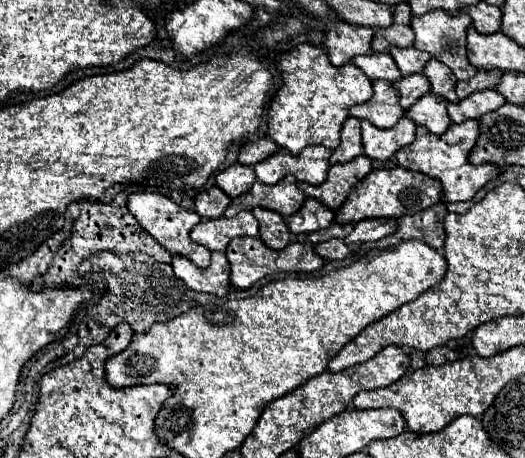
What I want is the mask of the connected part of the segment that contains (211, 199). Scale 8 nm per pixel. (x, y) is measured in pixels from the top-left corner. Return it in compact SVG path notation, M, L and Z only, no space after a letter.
M218 186L206 188L206 190L198 192L198 196L194 198L194 210L202 218L220 218L224 214L224 210L228 208L228 204L230 204L228 194L224 194Z

